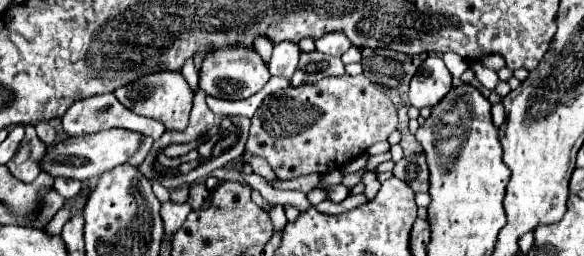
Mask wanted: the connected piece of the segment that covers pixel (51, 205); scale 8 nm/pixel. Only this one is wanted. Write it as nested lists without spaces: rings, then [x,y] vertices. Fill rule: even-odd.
[[[50,191],[50,193],[47,193],[44,196],[44,207],[42,207],[42,213],[40,214],[40,217],[34,221],[28,221],[26,226],[45,228],[56,212],[63,207],[64,201],[65,199],[56,191]]]

